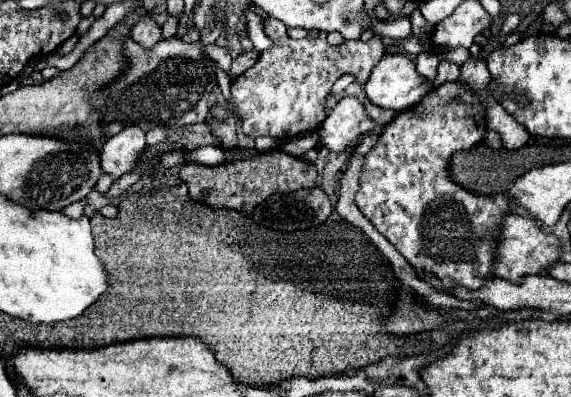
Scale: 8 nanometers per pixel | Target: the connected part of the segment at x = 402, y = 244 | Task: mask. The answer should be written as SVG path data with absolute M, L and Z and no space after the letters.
M447 81L433 87L415 107L409 107L385 125L375 147L365 155L359 191L355 193L355 205L369 219L375 229L395 245L395 249L409 261L415 273L421 277L435 277L449 293L455 287L467 287L477 291L485 281L493 279L493 261L497 255L497 239L501 221L511 213L513 199L509 195L477 195L457 185L451 177L451 155L459 149L471 149L485 139L487 133L487 111L485 97L479 91L465 87L459 81Z

